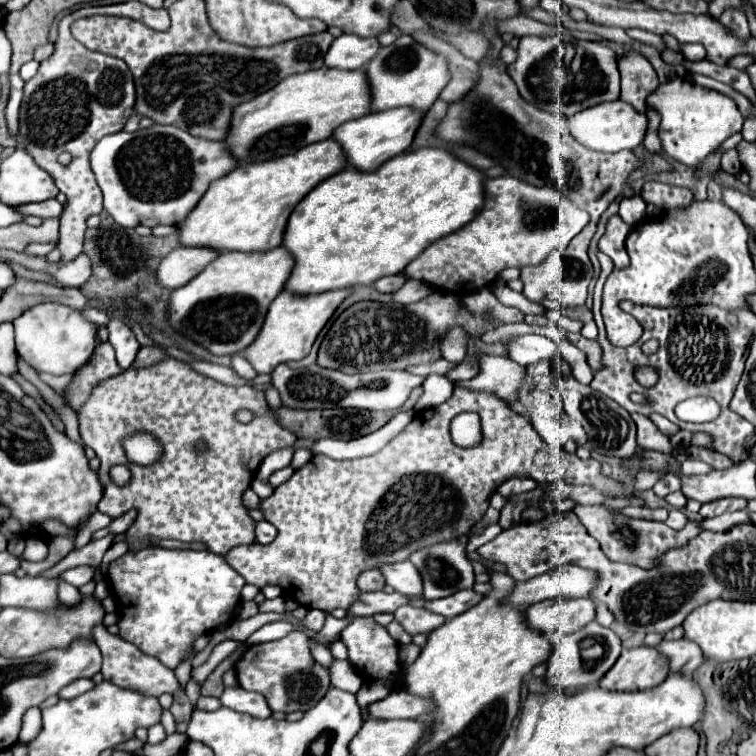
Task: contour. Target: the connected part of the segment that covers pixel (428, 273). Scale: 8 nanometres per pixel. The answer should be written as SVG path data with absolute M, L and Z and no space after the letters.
M499 176L485 180L485 204L477 218L459 228L457 232L433 242L423 254L419 254L403 272L407 278L421 280L425 284L433 284L443 290L479 290L493 284L503 268L509 266L527 266L539 264L547 258L547 254L555 248L567 248L571 238L579 234L589 222L589 214L585 210L575 208L559 190L553 188L535 188L525 184L513 176Z

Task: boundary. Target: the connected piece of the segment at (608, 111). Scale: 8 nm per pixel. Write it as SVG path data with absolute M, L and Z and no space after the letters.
M613 100L613 102L601 102L595 106L589 106L573 116L565 116L567 118L567 128L571 132L571 136L583 144L585 148L591 148L595 152L619 152L623 148L635 150L643 138L645 138L645 130L647 130L647 116L635 112L635 108L623 100Z

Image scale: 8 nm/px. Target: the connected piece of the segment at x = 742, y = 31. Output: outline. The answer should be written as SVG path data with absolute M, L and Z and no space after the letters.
M727 8L727 10L721 14L719 20L723 22L723 26L733 28L733 32L735 32L739 38L743 38L743 36L749 34L747 16L745 16L745 12L741 12L741 10L737 10L737 8Z

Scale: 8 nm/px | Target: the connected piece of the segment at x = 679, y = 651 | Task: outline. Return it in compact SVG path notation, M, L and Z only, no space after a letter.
M671 640L671 642L661 642L655 646L661 656L669 664L669 672L681 672L683 676L689 676L699 664L703 662L703 654L697 648L697 644L689 640Z

